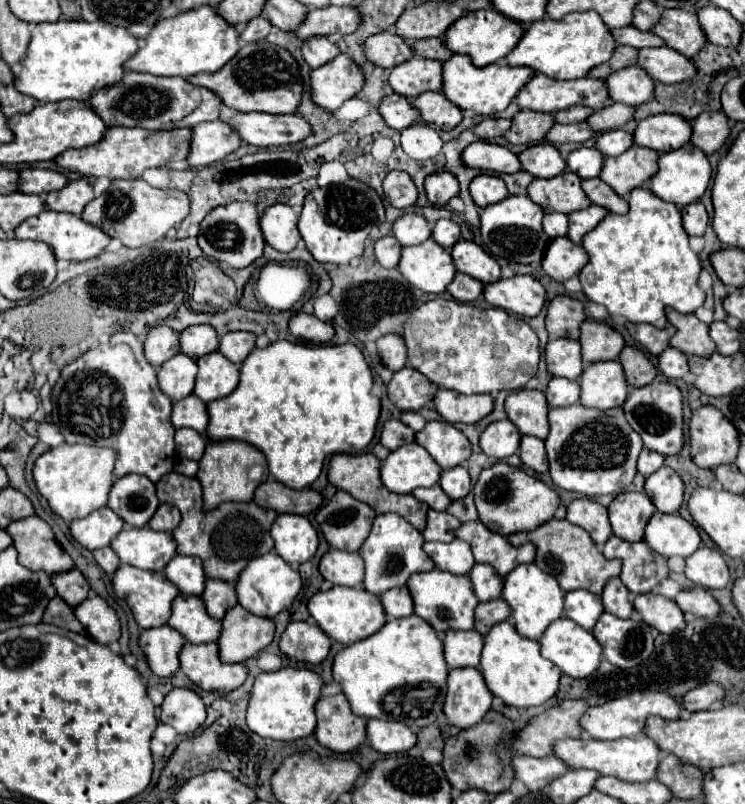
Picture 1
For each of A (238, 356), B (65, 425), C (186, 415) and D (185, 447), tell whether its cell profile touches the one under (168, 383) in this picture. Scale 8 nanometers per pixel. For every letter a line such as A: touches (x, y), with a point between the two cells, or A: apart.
A: apart
B: touches (160, 387)
C: touches (183, 398)
D: apart

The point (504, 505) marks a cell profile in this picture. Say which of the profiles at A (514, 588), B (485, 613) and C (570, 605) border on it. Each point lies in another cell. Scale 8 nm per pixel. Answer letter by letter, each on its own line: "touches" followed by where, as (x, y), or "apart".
A: apart
B: apart
C: apart

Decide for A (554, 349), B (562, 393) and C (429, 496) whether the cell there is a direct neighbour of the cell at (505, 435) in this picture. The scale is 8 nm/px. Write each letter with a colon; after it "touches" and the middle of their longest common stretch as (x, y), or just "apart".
A: apart
B: apart
C: apart

